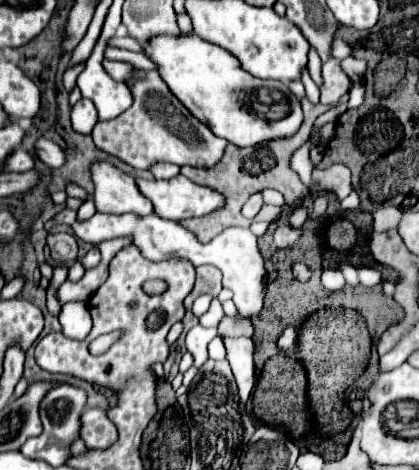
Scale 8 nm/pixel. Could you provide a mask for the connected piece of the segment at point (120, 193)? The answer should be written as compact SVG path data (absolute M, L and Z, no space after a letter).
M94 161L90 165L90 179L94 183L94 203L100 213L154 213L152 203L148 203L148 199L136 191L134 179L112 163Z

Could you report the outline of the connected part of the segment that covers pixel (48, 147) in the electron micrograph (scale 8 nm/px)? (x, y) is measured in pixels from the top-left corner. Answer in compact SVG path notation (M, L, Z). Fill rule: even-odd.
M44 137L36 141L36 157L46 167L60 167L60 163L64 163L64 151L60 151L56 143L50 143L50 139L44 139Z

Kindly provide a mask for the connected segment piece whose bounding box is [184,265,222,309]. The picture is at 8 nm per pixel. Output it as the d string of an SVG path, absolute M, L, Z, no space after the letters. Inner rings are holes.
M202 265L202 267L196 267L196 283L194 283L194 291L184 299L184 307L190 309L192 307L192 301L200 295L200 293L212 293L214 297L220 293L222 285L222 275L216 267L210 267L210 265Z

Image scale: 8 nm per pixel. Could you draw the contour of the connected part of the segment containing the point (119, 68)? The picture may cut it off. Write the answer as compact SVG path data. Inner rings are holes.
M108 59L102 61L102 67L104 67L104 71L106 71L112 79L116 79L116 81L126 81L126 79L130 79L130 77L132 77L132 71L134 71L134 67L128 65L128 63L108 61Z

